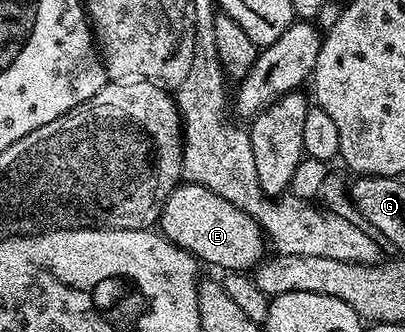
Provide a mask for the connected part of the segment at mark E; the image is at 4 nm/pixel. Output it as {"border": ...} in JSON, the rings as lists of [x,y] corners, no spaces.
{"border":[[[184,181],[176,186],[159,210],[158,229],[163,237],[168,238],[174,246],[180,246],[182,250],[188,250],[200,263],[208,262],[211,266],[220,266],[223,272],[247,272],[259,265],[265,257],[265,235],[263,229],[253,221],[248,214],[241,212],[237,204],[229,204],[225,196],[217,196],[209,188],[199,186],[195,182]]]}

